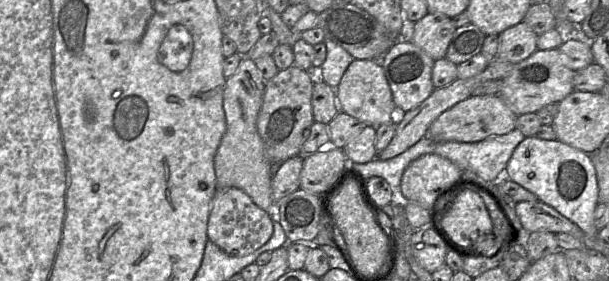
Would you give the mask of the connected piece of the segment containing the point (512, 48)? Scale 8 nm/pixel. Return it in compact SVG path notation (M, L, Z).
M524 21L505 29L498 37L497 60L517 64L537 50L538 35Z

